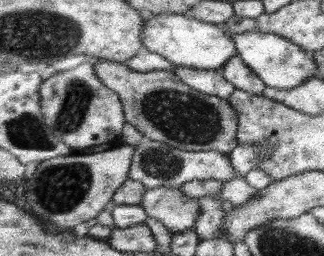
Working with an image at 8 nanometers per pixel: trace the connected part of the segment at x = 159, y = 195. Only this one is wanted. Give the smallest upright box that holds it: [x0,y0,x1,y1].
[140,186,201,233]

